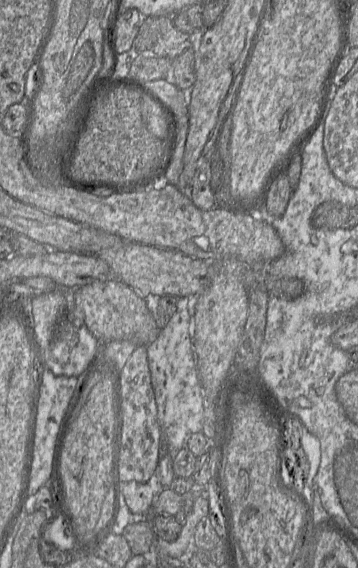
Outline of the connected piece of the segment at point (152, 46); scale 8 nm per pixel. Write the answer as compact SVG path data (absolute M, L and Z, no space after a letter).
M158 16L143 18L133 47L142 55L173 60L191 45L191 37L175 27L171 16Z

